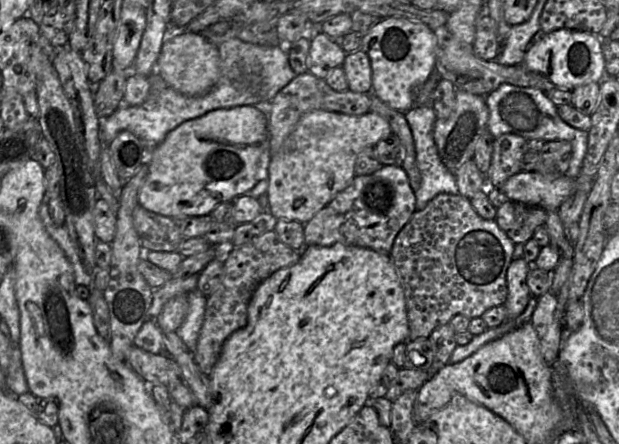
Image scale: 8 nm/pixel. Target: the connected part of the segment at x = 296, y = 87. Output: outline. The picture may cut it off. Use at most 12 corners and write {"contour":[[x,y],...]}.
{"contour":[[306,71],[270,101],[267,115],[271,157],[304,114],[369,111],[368,93],[335,91]]}

